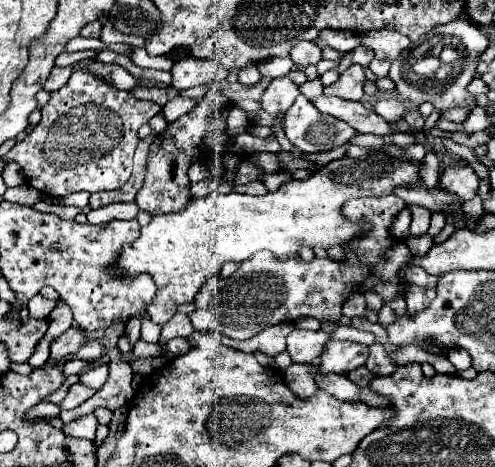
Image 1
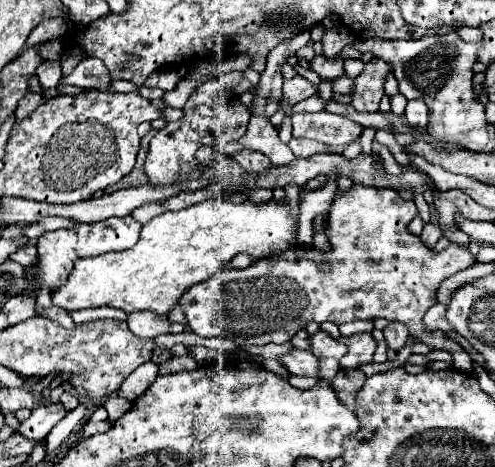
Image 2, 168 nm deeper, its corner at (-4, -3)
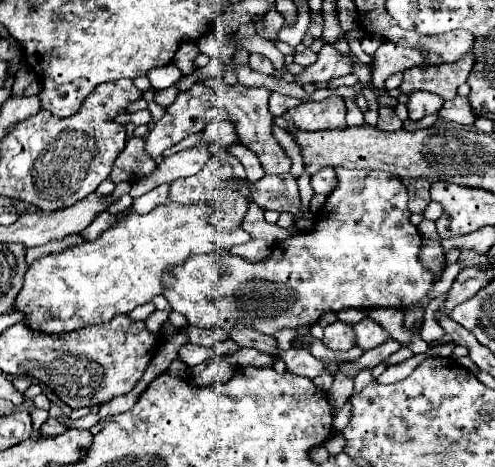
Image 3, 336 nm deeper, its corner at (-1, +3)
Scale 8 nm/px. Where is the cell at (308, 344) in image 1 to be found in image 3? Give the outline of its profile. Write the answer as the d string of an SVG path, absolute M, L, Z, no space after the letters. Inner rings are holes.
M333 323L333 325L327 325L325 327L325 337L323 337L323 343L329 347L329 349L341 349L341 351L347 351L355 345L355 333L353 333L353 327L347 325L347 323Z

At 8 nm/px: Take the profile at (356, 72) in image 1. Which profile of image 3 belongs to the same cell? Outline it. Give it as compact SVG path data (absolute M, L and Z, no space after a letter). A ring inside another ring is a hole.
M385 41L379 45L379 49L375 51L375 71L373 71L373 85L377 89L383 87L385 79L393 73L411 69L411 67L423 67L425 65L425 57L419 49L409 49L409 47L401 47L397 43Z

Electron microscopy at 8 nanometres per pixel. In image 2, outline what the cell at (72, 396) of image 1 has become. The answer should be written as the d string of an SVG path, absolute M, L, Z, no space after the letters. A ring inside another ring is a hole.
M46 403L46 405L34 409L26 421L22 421L20 433L32 441L44 439L66 413L68 413L68 409L62 403Z

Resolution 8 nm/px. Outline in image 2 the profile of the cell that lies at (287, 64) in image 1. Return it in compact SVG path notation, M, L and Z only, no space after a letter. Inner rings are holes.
M304 31L300 35L296 35L294 39L288 39L284 43L280 43L274 51L270 51L270 55L266 57L266 71L262 73L260 77L260 83L258 83L258 95L250 107L252 113L260 113L264 115L264 105L266 105L266 99L272 97L272 99L280 99L282 95L282 65L288 63L288 59L292 55L296 55L296 51L300 47L304 47L306 43L310 41L310 31Z

